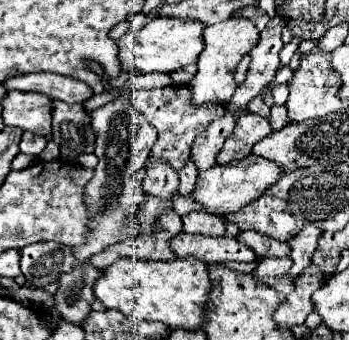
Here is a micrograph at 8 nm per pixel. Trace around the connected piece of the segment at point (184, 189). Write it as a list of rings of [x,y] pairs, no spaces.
[[[189,157],[187,165],[179,171],[179,177],[181,177],[181,185],[179,185],[179,193],[181,195],[189,195],[191,193],[191,187],[195,185],[195,175],[197,175],[197,167],[193,163],[193,159]]]

